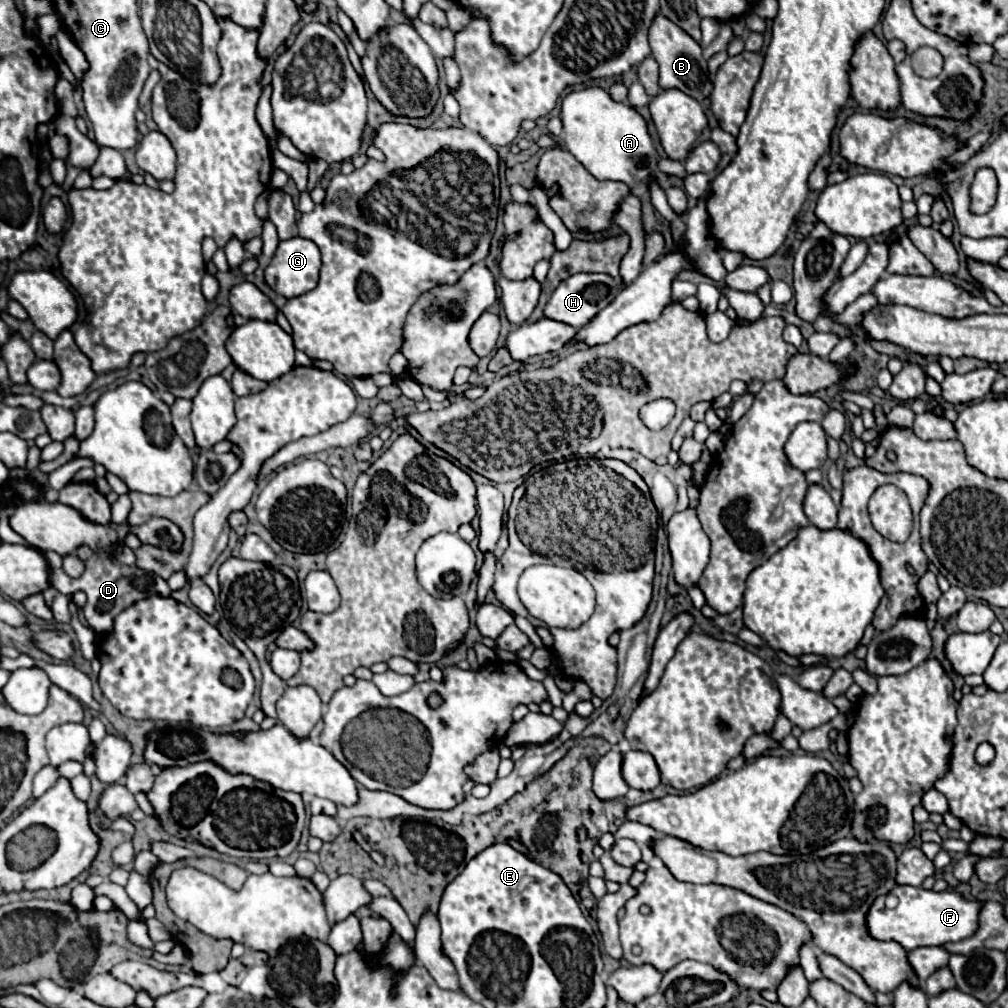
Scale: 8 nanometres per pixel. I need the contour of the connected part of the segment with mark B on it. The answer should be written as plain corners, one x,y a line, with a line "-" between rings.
657,13
649,27
649,45
653,51
653,59
659,63
659,85
663,89
681,89
683,93
689,93
697,101
711,95
709,73
705,67
703,49
679,25
675,25
671,19

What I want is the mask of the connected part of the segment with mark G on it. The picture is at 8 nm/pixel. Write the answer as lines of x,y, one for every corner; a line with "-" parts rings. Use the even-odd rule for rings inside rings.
291,237
281,241
269,267
265,269
267,285
291,299
311,291
319,283
321,257
313,241
303,237

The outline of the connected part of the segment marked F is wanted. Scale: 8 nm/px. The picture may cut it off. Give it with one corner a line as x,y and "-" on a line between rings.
897,885
893,895
899,899
895,909
887,909
883,897
877,897
869,911
869,933
881,941
897,941
903,949
911,951
917,947
939,947
967,939
979,929
979,911
983,901
967,899
957,891
927,891
923,887

